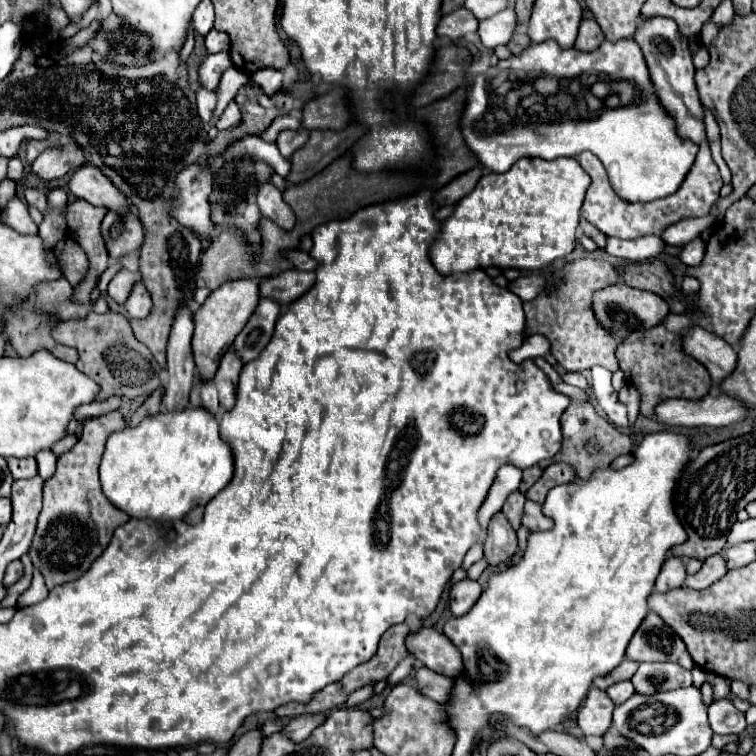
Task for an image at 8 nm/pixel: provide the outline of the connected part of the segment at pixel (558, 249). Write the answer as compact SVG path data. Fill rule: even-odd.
M520 158L508 172L504 174L496 174L496 172L488 172L480 178L478 186L474 188L472 194L464 196L464 200L458 202L454 214L442 224L442 232L438 234L436 242L432 244L432 264L436 266L436 270L444 276L448 274L454 274L454 272L468 272L468 270L476 270L476 268L490 268L490 266L496 266L496 268L516 268L516 270L542 270L546 266L550 266L556 258L564 258L568 256L572 250L574 250L574 244L576 244L576 226L578 226L578 220L580 220L580 206L582 206L582 200L584 200L584 194L590 186L590 176L580 168L580 164L574 160L574 158L556 158L556 160L542 160L542 158Z

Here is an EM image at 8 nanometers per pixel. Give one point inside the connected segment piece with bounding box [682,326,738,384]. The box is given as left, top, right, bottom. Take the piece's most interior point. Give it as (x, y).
(715, 353)

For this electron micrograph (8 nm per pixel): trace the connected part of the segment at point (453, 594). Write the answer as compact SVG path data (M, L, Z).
M460 580L450 590L450 610L454 616L464 616L480 598L482 586L474 580Z

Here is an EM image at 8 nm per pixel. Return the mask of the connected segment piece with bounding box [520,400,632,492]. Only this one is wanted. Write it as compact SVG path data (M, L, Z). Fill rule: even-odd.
M574 400L570 402L570 406L562 414L562 436L564 436L564 440L562 440L562 452L558 452L552 460L540 462L540 464L524 470L524 476L522 476L522 482L520 482L520 492L526 492L542 476L544 468L550 466L552 462L568 462L570 466L574 466L578 470L578 476L582 480L588 480L596 470L608 468L610 462L616 456L628 454L630 448L632 448L632 442L630 442L628 434L620 432L606 418L598 416L592 404L580 404L580 402L574 402Z

